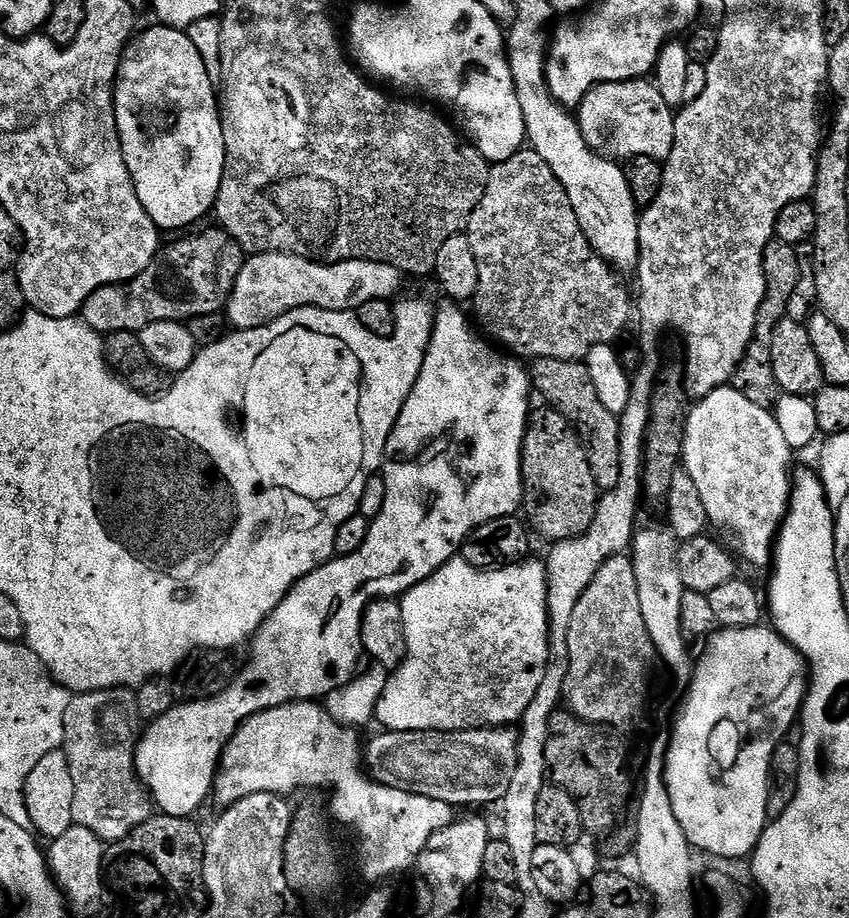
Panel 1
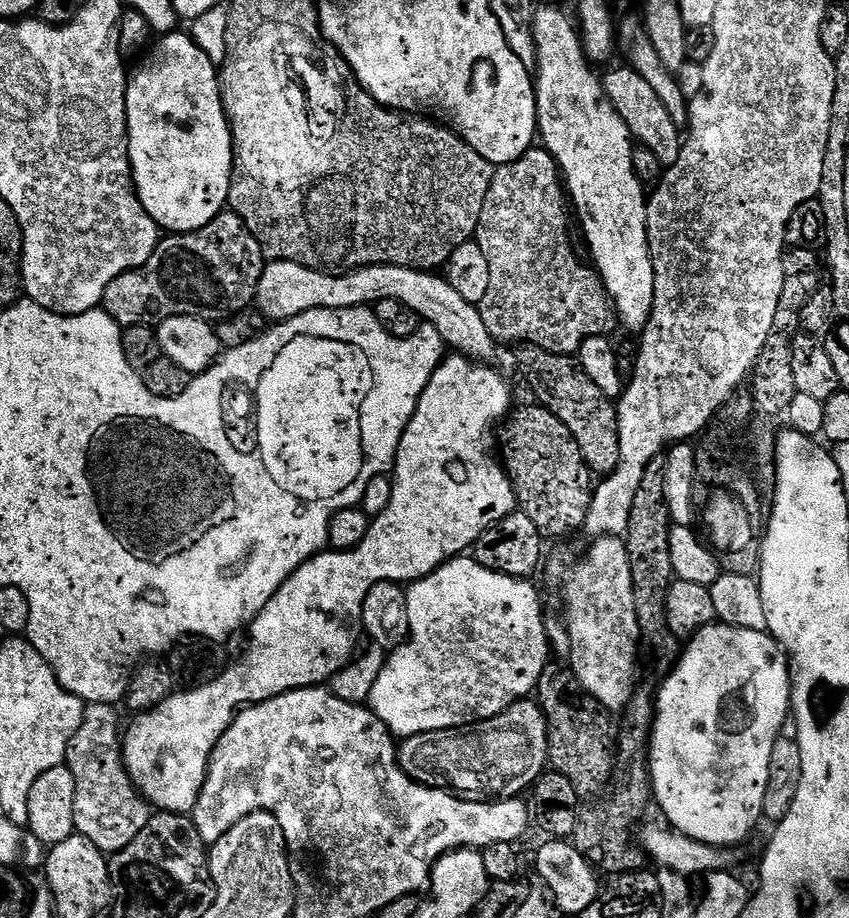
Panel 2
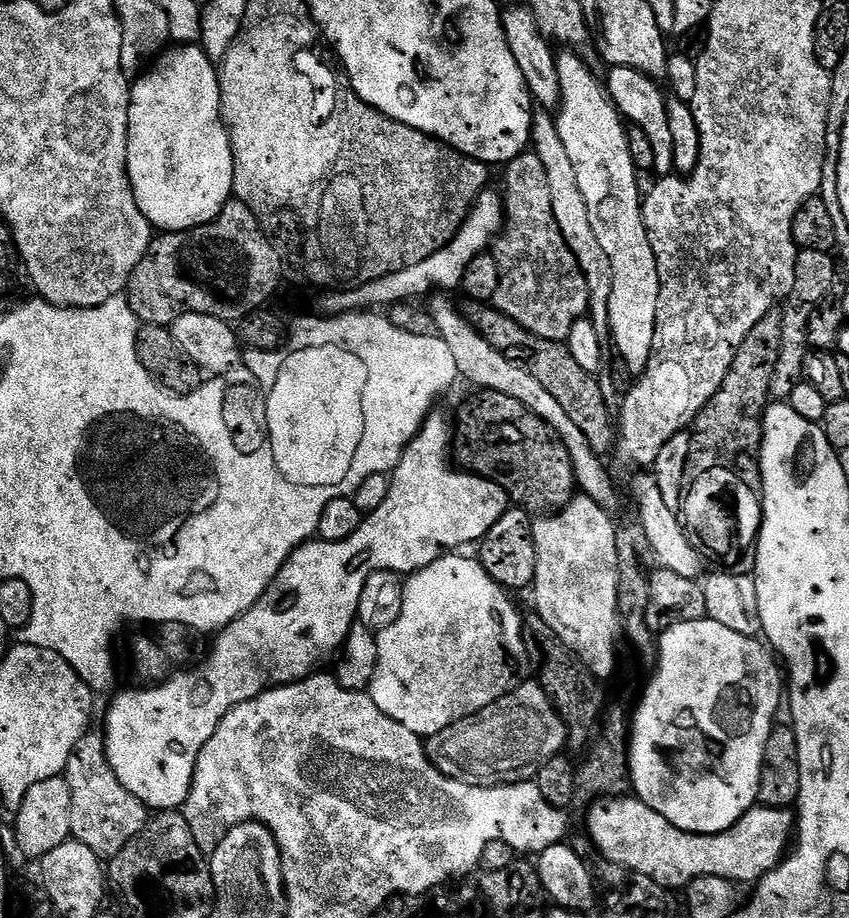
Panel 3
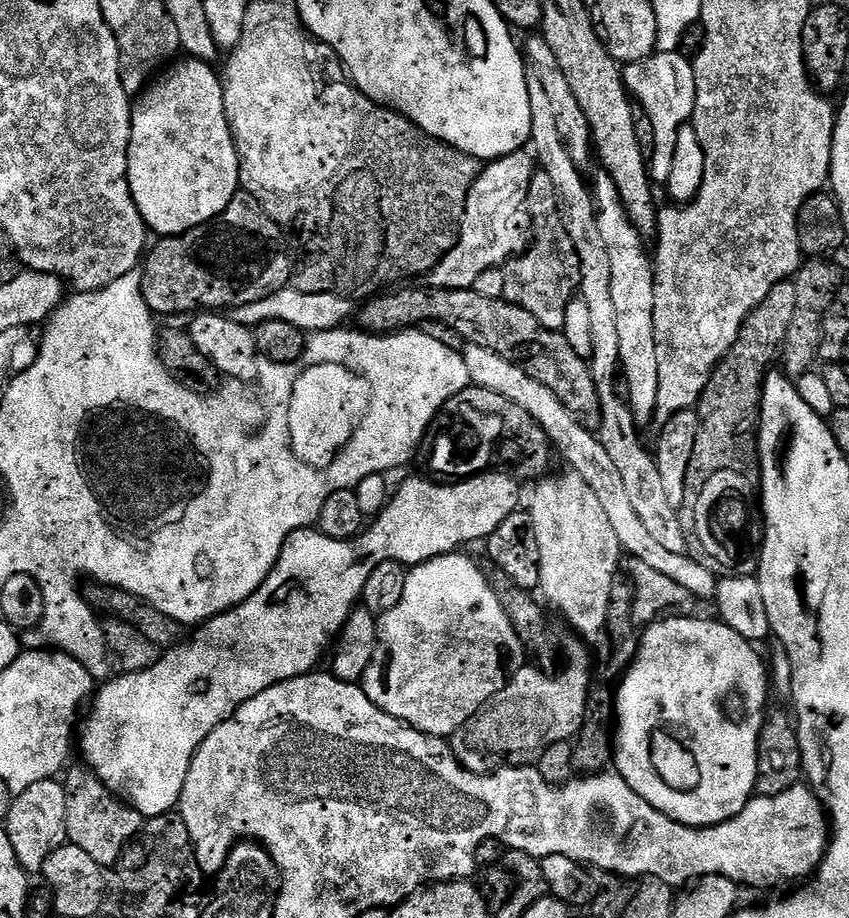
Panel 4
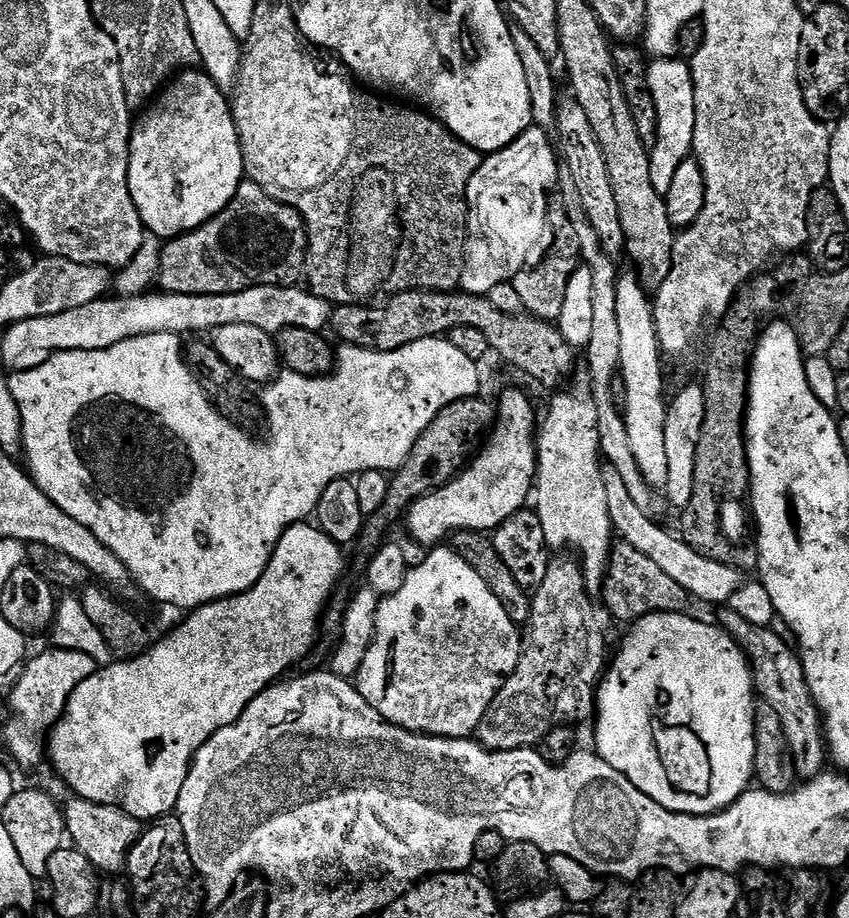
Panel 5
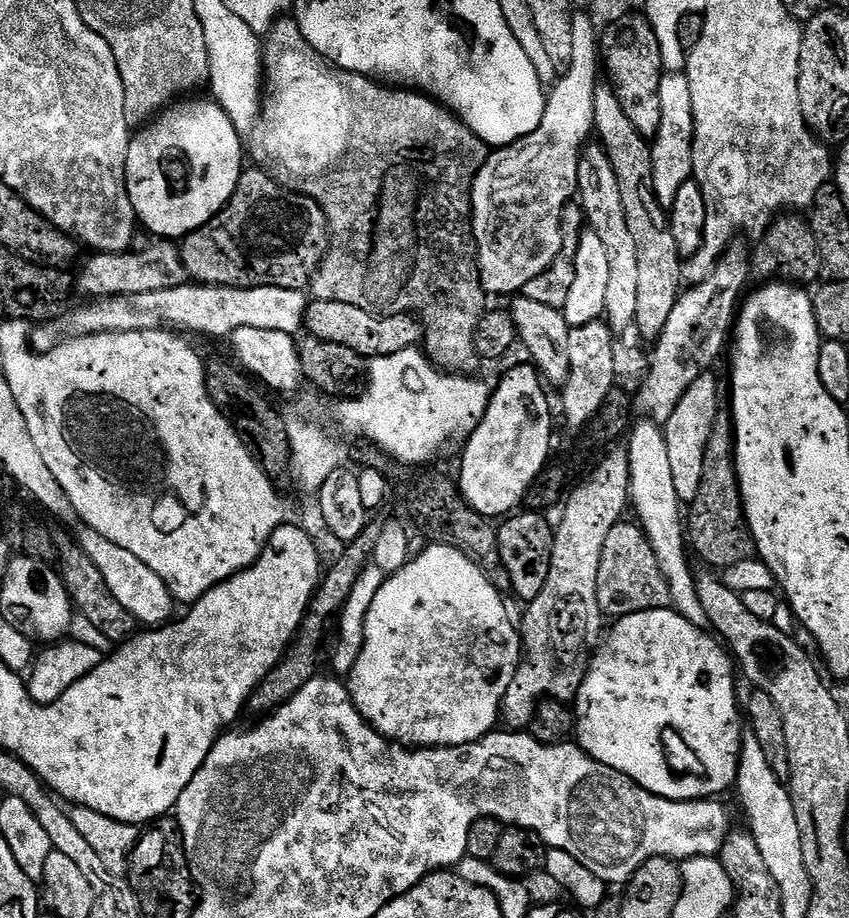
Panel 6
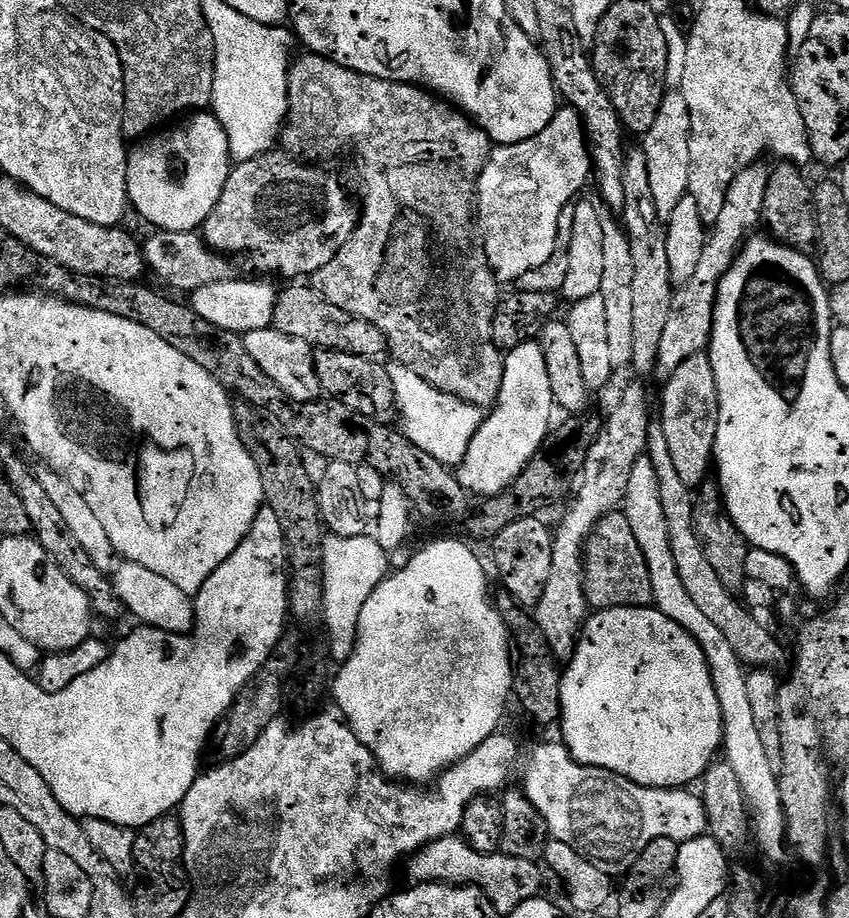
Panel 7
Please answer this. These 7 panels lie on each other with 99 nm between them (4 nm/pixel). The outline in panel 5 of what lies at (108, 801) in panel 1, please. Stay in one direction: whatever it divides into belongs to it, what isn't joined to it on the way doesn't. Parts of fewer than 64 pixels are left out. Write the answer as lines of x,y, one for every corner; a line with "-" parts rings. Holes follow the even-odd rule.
72,798
69,804
63,805
64,809
64,830
67,839
80,851
86,854
86,858
91,864
96,867
97,873
104,874
104,872
120,872
125,871
128,862
128,853
131,852
132,847
136,845
136,841
140,839
142,831
141,821
135,820
130,814
126,814
117,808
114,804
99,804
98,802
90,802
89,800
82,800
79,798

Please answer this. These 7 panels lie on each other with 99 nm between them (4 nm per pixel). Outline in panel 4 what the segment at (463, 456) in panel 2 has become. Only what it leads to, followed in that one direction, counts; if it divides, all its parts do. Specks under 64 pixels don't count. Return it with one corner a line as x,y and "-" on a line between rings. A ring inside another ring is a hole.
485,470
463,482
437,482
432,478
423,480
416,476
406,481
397,492
395,489
391,493
388,505
353,544
348,540
354,539
360,527
366,524
356,493
347,488
338,490
338,494
330,494
330,498
326,498
326,506
322,506
318,521
318,528
325,533
316,532
317,529
311,527
290,534
282,546
278,562
262,586
250,594
250,598
246,598
237,608
218,614
213,620
205,620
193,631
196,633
189,640
187,637
167,649
160,660
154,662
154,666
141,672
113,675
99,685
78,732
78,752
84,755
83,763
92,768
110,791
131,804
141,816
165,816
173,811
180,803
180,795
186,786
186,774
201,742
219,724
229,720
243,704
250,702
250,698
262,694
262,690
270,690
270,686
313,671
319,665
316,663
323,658
324,651
328,647
329,651
343,633
352,609
361,603
366,578
370,578
372,571
382,566
382,562
393,560
405,566
415,566
455,553
459,544
487,541
492,532
506,522
508,515
517,511
519,504
516,503
520,500
517,477
507,476
504,472
507,471

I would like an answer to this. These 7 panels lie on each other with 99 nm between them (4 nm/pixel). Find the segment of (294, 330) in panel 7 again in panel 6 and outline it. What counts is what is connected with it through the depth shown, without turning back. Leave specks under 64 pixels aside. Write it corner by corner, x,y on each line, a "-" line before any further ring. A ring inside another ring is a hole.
316,298
309,303
304,315
307,335
338,342
338,346
350,346
362,358
398,354
407,348
415,348
424,336
424,324
412,314
373,314
367,308
350,306
350,302
338,302

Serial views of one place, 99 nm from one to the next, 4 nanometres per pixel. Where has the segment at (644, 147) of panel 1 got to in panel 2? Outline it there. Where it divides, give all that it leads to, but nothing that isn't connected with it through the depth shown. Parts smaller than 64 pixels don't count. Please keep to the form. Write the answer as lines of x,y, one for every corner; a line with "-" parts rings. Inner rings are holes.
623,67
616,68
608,77
603,77
605,97
616,109
616,113
624,119
633,137
643,147
653,151
665,169
674,166
674,162
678,162
682,143
681,129
672,121
670,114
666,114
666,106
658,102
658,94
654,94
654,90
650,90
650,86
646,86
646,82
638,73
632,71
631,67

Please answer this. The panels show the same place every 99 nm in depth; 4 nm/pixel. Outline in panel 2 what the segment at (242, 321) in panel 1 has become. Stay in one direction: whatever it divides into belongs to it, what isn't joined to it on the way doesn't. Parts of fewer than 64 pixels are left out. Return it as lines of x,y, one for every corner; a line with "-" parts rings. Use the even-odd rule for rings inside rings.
273,259
265,263
264,273
256,287
254,308
264,315
265,321
279,322
315,308
362,308
375,306
386,298
406,302
406,306
410,306
427,327
438,330
453,353
477,362
492,362
495,358
498,344
492,339
490,330
486,330
479,307
461,298
447,278
435,271
419,272
413,268
375,264
343,274
329,274
319,268

